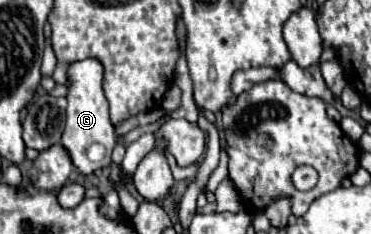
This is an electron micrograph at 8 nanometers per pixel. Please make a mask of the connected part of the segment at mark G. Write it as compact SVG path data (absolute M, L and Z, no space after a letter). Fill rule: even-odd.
M86 59L70 65L70 89L66 109L66 129L62 133L62 147L68 151L72 165L82 175L92 175L96 169L110 165L110 155L116 145L114 125L108 117L108 101L102 89L102 65L96 59Z

